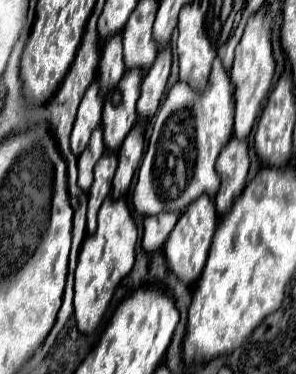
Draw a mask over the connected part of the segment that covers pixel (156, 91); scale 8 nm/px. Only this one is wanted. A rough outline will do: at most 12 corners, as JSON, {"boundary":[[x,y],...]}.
{"boundary":[[170,47],[142,79],[138,117],[154,117],[166,89]]}

